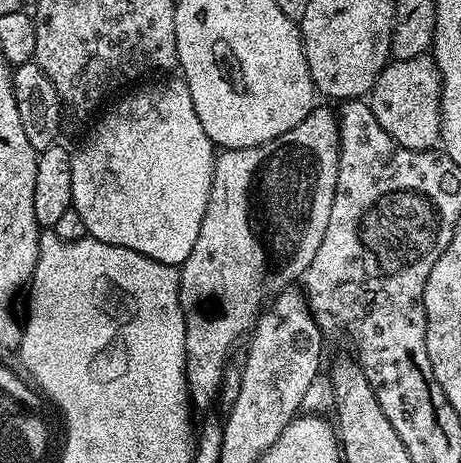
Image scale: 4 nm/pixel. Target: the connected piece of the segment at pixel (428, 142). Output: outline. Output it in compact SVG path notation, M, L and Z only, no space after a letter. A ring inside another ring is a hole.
M433 54L407 59L391 58L386 68L376 77L368 102L380 129L388 133L404 149L433 151L442 137L442 78Z

